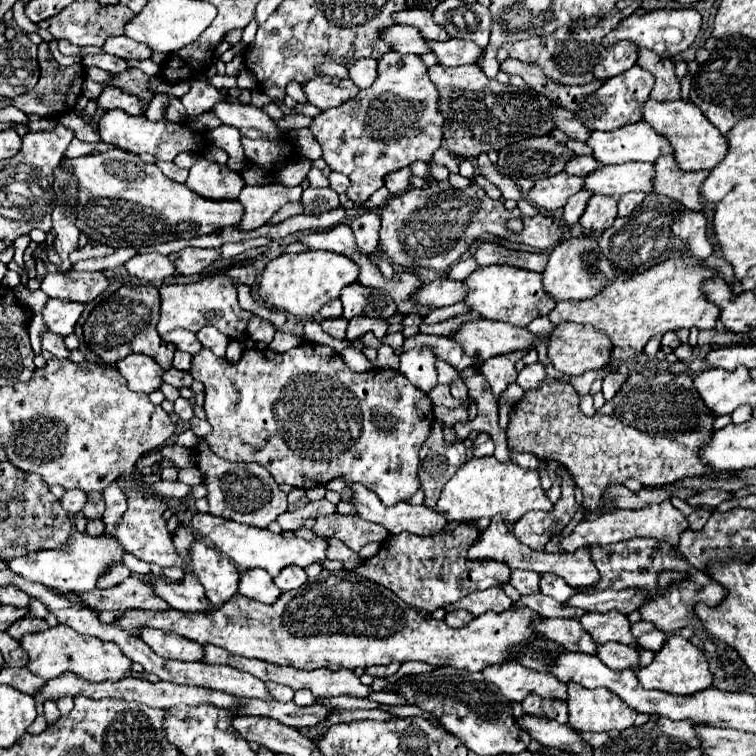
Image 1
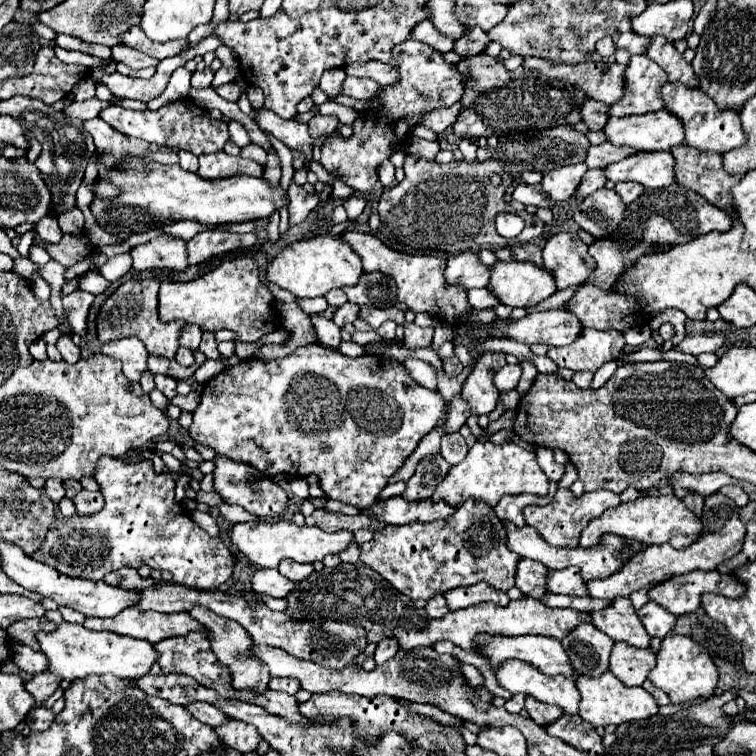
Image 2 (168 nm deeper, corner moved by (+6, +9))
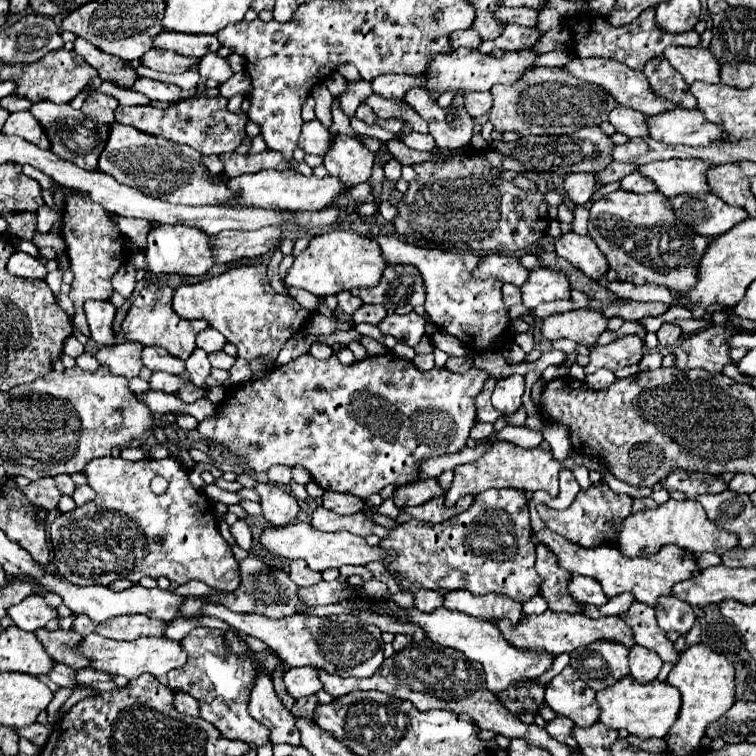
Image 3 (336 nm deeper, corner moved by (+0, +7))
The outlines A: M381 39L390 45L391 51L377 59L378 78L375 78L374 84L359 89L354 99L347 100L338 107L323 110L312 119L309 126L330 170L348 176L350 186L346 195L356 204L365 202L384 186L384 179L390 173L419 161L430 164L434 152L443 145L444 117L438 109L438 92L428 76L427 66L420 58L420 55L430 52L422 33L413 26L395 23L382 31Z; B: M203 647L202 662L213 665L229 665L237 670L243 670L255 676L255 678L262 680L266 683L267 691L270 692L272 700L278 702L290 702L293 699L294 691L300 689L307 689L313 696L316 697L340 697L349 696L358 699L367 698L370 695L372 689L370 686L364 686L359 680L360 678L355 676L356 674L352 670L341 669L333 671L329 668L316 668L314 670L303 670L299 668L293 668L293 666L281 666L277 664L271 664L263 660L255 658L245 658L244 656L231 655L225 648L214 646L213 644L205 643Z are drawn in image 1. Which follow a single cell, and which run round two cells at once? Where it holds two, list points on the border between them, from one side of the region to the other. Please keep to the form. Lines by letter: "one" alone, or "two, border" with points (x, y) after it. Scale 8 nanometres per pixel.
A: two, border (391, 51), (394, 50), (403, 54), (412, 53), (419, 56)
B: two, border (265, 682), (268, 680), (275, 681), (289, 686), (293, 691)

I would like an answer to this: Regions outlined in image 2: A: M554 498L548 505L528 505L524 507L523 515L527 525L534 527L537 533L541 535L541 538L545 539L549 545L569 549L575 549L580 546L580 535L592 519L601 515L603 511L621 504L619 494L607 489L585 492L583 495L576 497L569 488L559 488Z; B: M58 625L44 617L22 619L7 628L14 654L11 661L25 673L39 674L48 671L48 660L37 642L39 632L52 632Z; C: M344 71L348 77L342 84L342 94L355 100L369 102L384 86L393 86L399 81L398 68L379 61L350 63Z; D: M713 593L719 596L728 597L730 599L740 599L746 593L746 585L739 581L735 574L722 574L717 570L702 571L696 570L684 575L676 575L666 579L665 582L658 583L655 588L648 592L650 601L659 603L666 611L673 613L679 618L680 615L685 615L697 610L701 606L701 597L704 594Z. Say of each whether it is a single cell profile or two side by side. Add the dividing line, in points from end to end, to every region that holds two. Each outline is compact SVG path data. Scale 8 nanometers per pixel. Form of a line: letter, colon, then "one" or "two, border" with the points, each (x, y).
A: one
B: two, border (11, 641), (13, 639), (16, 642), (31, 646), (40, 652)
C: two, border (348, 76), (374, 78), (383, 86)
D: one

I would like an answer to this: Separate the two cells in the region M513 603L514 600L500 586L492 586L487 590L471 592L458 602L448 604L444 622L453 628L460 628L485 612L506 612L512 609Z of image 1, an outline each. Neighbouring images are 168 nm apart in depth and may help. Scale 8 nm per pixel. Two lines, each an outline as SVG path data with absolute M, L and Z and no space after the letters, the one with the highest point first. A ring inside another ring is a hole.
M492 586L487 590L471 592L463 599L454 604L448 604L446 610L453 611L464 609L464 611L472 612L475 617L485 612L502 613L512 609L514 600L505 593L500 586Z
M457 609L448 611L444 622L453 628L460 628L469 624L469 622L475 620L475 615L472 612L464 611L464 609Z

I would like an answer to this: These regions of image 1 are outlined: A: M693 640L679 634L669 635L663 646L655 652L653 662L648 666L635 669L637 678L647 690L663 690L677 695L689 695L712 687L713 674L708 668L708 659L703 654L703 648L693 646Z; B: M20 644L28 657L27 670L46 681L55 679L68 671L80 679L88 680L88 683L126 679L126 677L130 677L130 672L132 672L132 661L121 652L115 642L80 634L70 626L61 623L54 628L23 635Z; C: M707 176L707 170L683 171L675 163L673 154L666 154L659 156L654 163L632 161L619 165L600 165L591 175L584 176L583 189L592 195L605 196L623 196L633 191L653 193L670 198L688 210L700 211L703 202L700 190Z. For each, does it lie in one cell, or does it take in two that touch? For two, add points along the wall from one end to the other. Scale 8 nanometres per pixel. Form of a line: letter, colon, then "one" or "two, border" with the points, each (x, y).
A: one
B: one
C: two, border (654, 163), (650, 182), (652, 192)

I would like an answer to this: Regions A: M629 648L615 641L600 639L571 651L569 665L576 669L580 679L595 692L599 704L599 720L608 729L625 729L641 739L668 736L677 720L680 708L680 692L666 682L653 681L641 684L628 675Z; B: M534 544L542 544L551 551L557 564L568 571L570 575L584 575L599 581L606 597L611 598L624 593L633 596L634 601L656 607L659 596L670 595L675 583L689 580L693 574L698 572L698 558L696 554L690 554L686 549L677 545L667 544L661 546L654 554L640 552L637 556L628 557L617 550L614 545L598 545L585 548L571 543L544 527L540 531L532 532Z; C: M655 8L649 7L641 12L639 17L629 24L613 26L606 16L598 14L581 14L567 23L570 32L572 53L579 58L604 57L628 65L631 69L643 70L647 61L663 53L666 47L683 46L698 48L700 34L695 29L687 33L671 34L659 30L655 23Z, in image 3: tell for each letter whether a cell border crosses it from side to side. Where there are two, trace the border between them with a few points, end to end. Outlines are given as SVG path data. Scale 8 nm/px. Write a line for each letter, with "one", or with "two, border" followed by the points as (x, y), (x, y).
A: two, border (627, 675), (619, 678), (613, 684), (596, 691)
B: one
C: one

